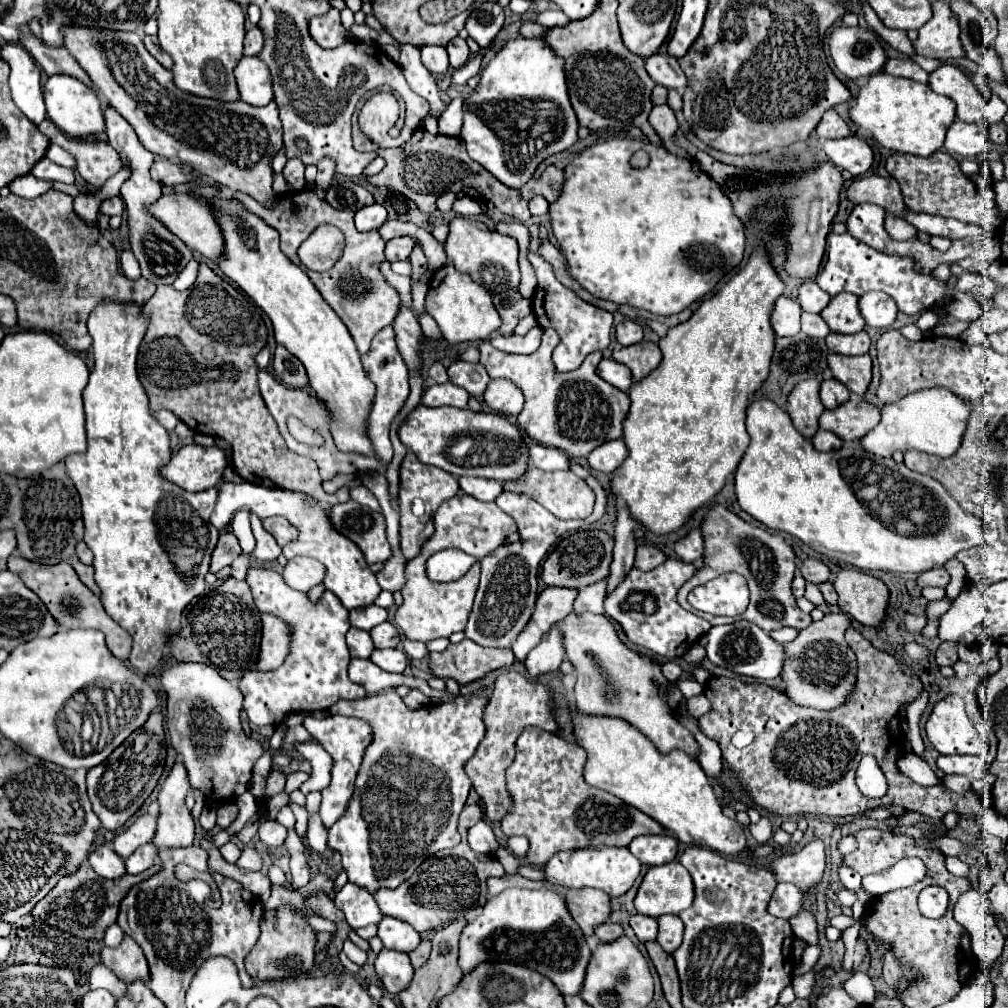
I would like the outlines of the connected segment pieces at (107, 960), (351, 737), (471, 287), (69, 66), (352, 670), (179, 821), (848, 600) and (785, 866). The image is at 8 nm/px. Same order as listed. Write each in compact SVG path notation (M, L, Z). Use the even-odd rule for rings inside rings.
M124 936L118 948L102 948L100 952L104 966L108 966L120 980L124 982L134 982L134 980L144 980L148 982L148 964L146 958L140 950L140 946L130 938Z
M312 714L306 716L306 730L324 746L324 750L334 760L334 772L332 782L328 788L322 790L322 804L320 804L320 818L326 830L344 814L346 804L354 792L354 778L358 774L358 766L362 764L362 754L366 752L366 746L372 742L372 730L370 724L362 718L350 718L350 716L326 716L326 718L314 718Z
M446 264L434 272L430 280L430 290L426 294L426 312L438 322L444 340L452 346L460 342L486 340L492 332L500 328L500 316L492 304L490 292L466 274L458 272L452 264Z
M26 28L20 34L20 44L34 56L34 60L44 68L48 76L54 74L68 74L90 86L90 78L86 78L86 70L74 62L74 56L66 48L50 48L44 42L40 42L36 36L32 36Z
M354 658L348 666L348 676L352 682L362 684L366 688L368 694L378 694L386 688L394 688L394 686L405 685L409 688L416 688L429 698L440 698L443 701L452 701L454 699L446 689L442 691L430 688L427 681L404 673L397 674L386 672L382 668L378 668L374 662L370 660L358 660Z
M176 762L158 794L160 814L158 814L158 828L152 840L156 848L192 846L194 820L190 816L190 810L184 804L188 788L190 784L186 778L186 770L180 762Z
M840 570L834 588L842 612L866 626L880 626L888 604L888 588L882 580L858 570Z
M812 840L800 852L774 860L770 868L778 882L792 882L802 892L812 892L824 874L824 860L826 856L822 840Z

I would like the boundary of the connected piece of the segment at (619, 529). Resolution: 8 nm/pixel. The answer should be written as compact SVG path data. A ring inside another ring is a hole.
M618 506L618 520L616 520L616 532L614 532L614 540L616 540L614 560L612 560L612 566L610 566L610 574L606 578L606 584L608 584L608 590L606 592L608 594L612 594L616 590L616 586L632 570L634 552L636 552L636 540L634 540L632 530L636 526L638 524L630 518L628 510L622 508L622 506Z

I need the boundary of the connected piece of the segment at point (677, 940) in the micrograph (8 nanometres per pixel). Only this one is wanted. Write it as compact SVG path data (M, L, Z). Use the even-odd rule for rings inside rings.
M660 916L658 918L660 924L660 932L656 942L666 950L666 952L674 952L680 944L682 944L682 934L684 934L684 924L680 920L680 916Z

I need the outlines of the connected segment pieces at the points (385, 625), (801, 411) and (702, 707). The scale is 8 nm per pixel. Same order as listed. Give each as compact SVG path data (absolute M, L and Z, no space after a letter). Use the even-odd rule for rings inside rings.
M382 622L382 624L374 626L370 630L370 636L372 636L376 648L396 648L398 642L400 642L398 628L394 624L390 624L390 622Z
M814 378L798 382L798 386L794 386L786 402L786 412L790 414L794 428L806 438L812 438L818 432L818 418L824 412L818 390L820 382Z
M700 694L700 696L694 696L694 698L688 698L686 700L686 710L694 718L700 718L700 716L704 716L710 710L710 702L706 700L704 694Z

